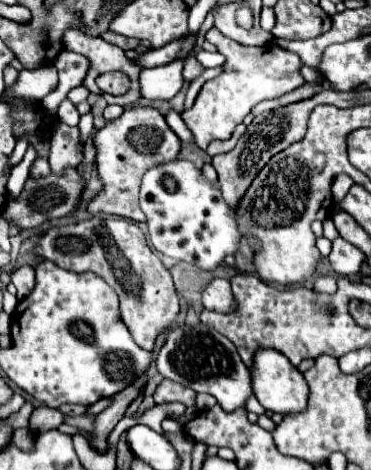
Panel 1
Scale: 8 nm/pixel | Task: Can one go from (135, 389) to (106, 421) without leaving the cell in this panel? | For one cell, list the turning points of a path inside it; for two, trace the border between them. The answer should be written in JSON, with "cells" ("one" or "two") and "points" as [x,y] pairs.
{"cells":"one","points":[[118,405]]}

